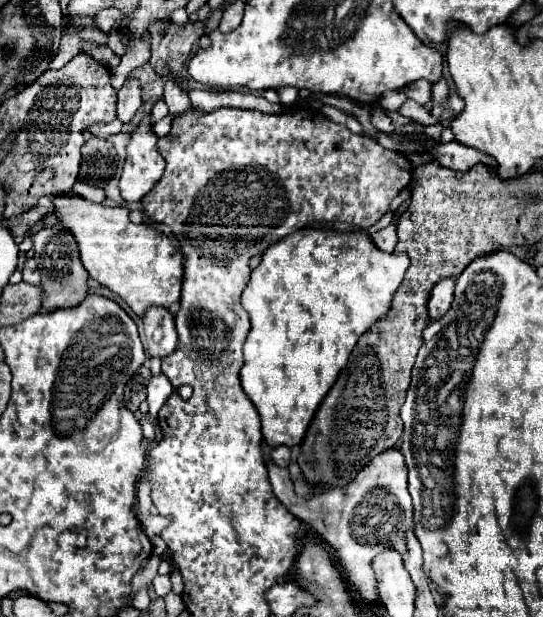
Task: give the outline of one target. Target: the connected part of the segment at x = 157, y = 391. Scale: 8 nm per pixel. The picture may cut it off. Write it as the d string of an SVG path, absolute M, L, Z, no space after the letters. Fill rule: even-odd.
M159 373L159 375L153 375L147 383L147 403L149 403L149 415L157 415L157 411L163 407L163 403L167 401L167 397L171 395L173 387L169 383L169 379Z

